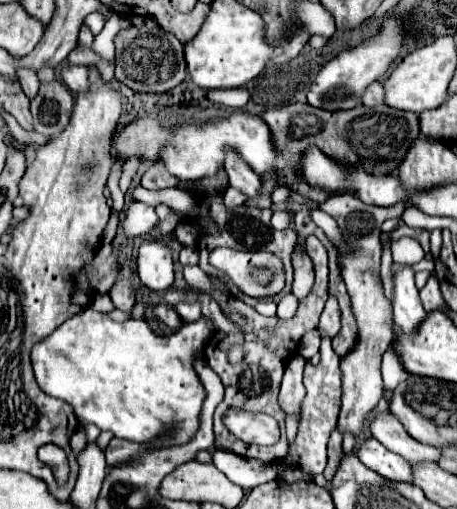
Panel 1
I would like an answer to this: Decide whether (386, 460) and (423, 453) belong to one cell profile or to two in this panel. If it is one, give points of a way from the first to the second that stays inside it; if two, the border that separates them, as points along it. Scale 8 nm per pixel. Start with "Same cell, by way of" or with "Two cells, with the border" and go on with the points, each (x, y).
Two cells, with the border (373, 438), (378, 439), (389, 451), (400, 455), (412, 465)

